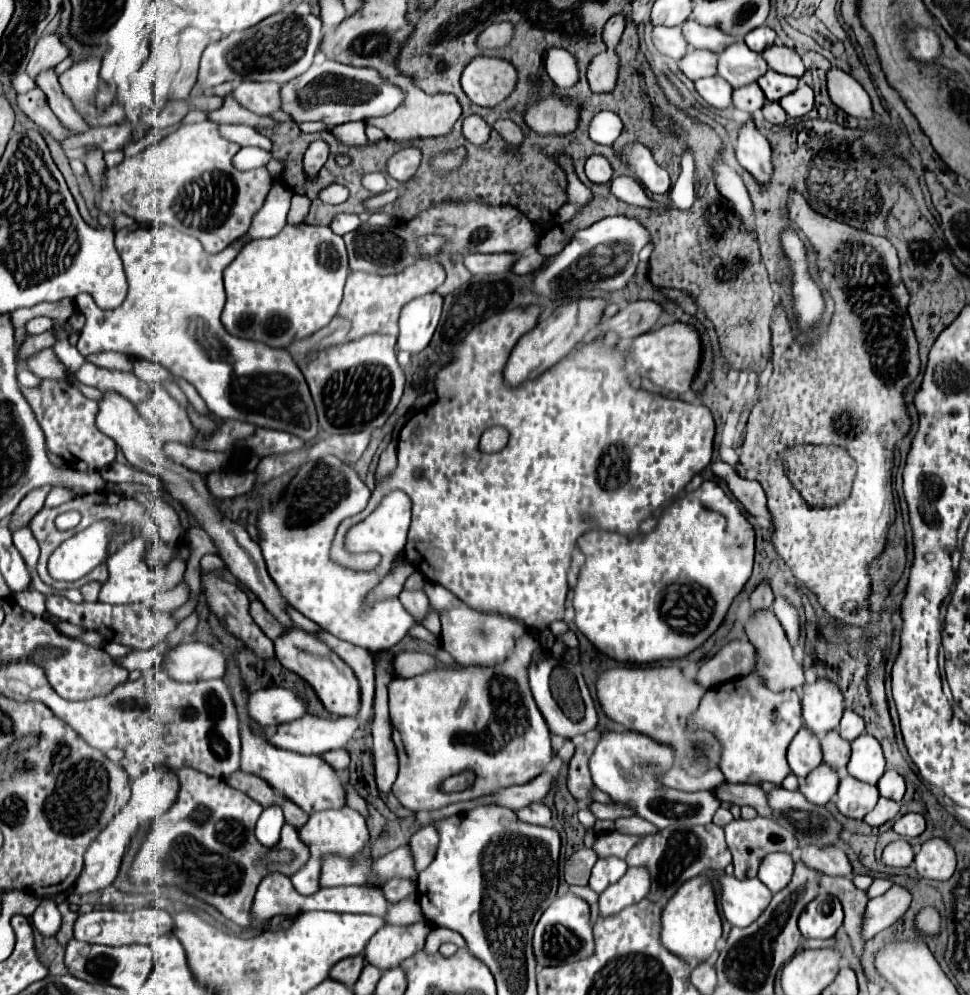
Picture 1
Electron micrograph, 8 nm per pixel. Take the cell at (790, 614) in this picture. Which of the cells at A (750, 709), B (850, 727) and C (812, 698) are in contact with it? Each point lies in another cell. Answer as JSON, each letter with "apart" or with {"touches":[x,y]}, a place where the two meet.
{"A":"apart","B":"apart","C":"apart"}

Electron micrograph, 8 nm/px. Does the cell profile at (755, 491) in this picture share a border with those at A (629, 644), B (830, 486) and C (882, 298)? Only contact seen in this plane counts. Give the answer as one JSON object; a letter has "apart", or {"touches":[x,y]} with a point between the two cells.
{"A":{"touches":[736,501]},"B":"apart","C":{"touches":[762,489]}}

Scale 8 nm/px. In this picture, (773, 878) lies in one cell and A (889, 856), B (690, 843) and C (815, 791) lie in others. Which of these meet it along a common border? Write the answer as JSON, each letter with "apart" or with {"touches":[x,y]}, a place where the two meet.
{"A":"apart","B":"apart","C":"apart"}

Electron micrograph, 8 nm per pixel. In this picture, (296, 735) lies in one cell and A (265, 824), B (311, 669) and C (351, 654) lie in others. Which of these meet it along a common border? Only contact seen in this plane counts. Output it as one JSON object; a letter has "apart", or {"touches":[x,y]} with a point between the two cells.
{"A":"apart","B":{"touches":[344,716]},"C":{"touches":[358,724]}}

